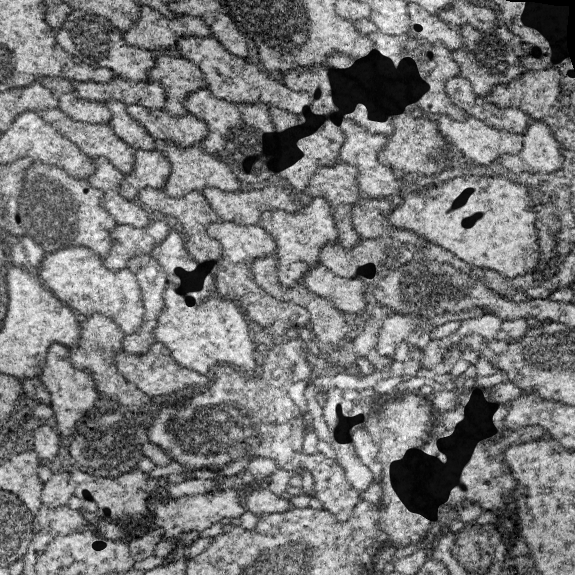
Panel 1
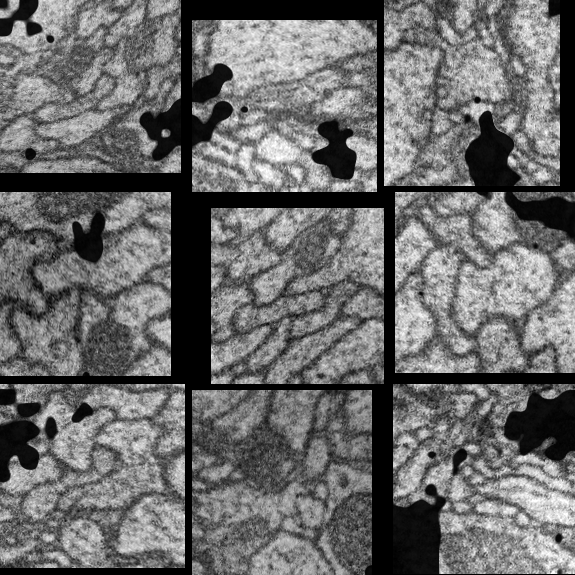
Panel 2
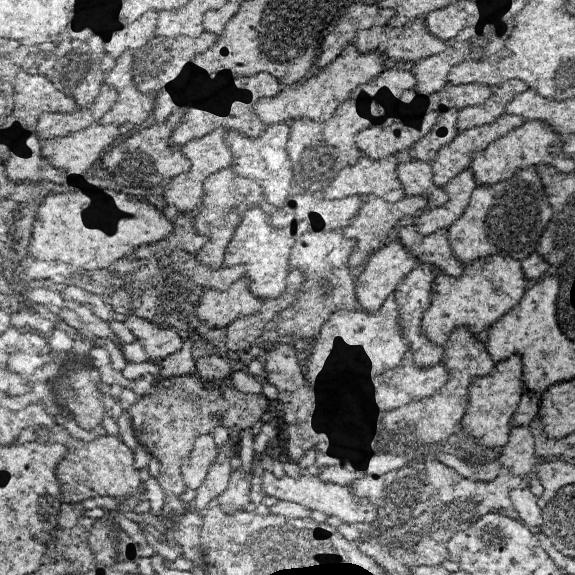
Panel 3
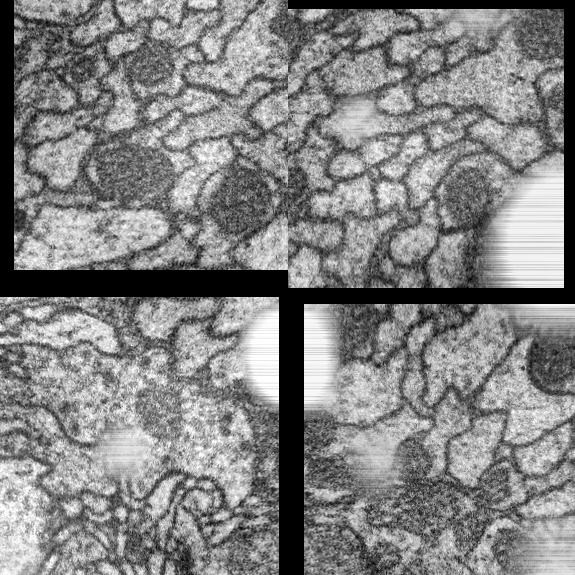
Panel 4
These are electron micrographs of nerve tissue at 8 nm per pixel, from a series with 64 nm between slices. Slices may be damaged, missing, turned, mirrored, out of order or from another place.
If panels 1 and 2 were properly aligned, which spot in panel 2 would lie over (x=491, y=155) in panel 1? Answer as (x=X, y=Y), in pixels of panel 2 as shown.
(x=70, y=136)

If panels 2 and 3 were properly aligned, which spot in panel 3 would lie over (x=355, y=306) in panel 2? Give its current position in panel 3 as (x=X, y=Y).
(x=524, y=103)

